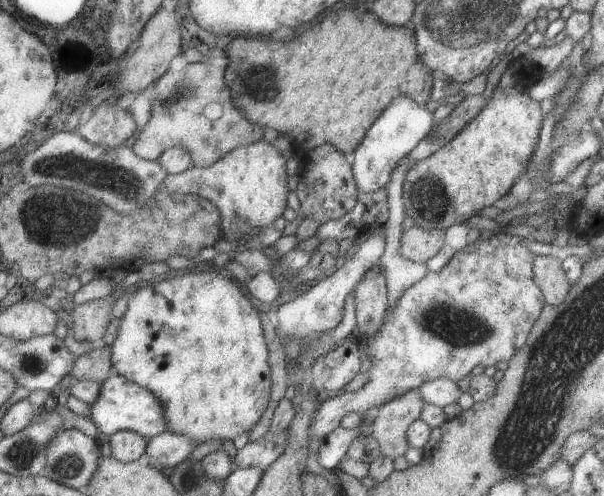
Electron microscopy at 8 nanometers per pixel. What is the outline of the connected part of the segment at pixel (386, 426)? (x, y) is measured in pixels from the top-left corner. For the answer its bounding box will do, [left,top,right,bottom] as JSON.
[371,389,425,460]

